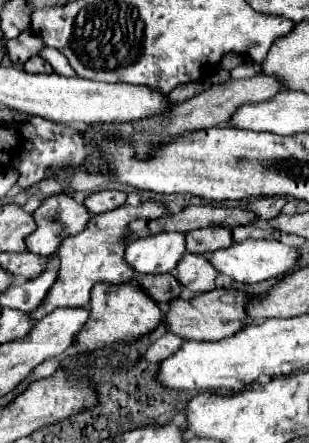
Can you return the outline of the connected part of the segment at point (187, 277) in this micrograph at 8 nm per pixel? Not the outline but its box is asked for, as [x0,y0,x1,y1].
[176,254,218,294]

